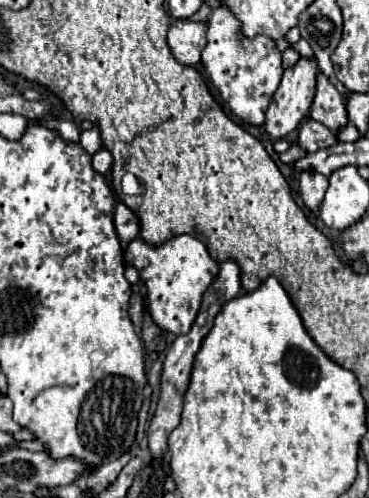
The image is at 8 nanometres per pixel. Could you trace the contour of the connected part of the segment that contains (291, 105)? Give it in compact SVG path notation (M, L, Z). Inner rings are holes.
M301 57L295 67L287 69L283 73L281 85L271 99L271 105L267 109L267 119L265 119L265 131L273 139L287 137L291 131L295 131L301 125L301 119L305 119L305 115L309 115L309 107L315 97L315 73L317 73L317 63L313 59L305 59L305 57Z

